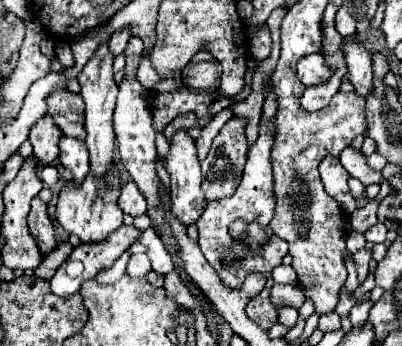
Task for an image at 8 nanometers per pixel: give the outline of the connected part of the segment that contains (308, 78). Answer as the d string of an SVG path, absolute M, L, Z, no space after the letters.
M311 53L311 55L305 55L303 59L299 59L297 77L303 85L309 87L309 85L327 81L331 77L331 69L323 63L323 57L319 53Z

